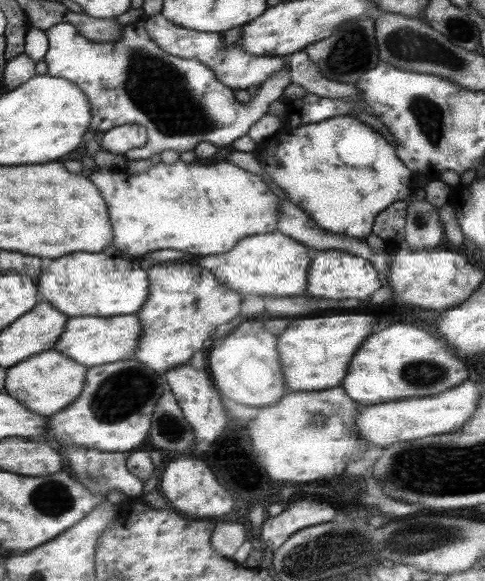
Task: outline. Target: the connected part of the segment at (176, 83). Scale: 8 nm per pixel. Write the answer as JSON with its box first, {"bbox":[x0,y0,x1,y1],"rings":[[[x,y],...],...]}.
{"bbox":[45,18,291,160],"rings":[[[145,18],[136,20],[132,24],[123,26],[123,38],[116,43],[94,43],[90,39],[83,38],[76,31],[72,23],[60,23],[46,30],[50,46],[45,62],[48,65],[47,74],[50,76],[65,78],[79,86],[80,91],[92,104],[92,110],[96,112],[96,118],[92,120],[92,130],[106,132],[111,128],[123,124],[134,123],[146,127],[148,143],[142,148],[132,149],[124,154],[128,160],[144,160],[154,154],[162,154],[166,150],[178,153],[193,150],[200,142],[208,141],[214,146],[230,146],[238,138],[246,136],[248,130],[262,120],[268,113],[270,103],[283,99],[287,86],[291,82],[291,68],[280,69],[280,72],[272,75],[260,86],[256,97],[246,104],[234,100],[234,92],[231,88],[224,88],[224,83],[216,80],[214,71],[204,63],[192,58],[177,58],[167,54],[147,34]]]}

